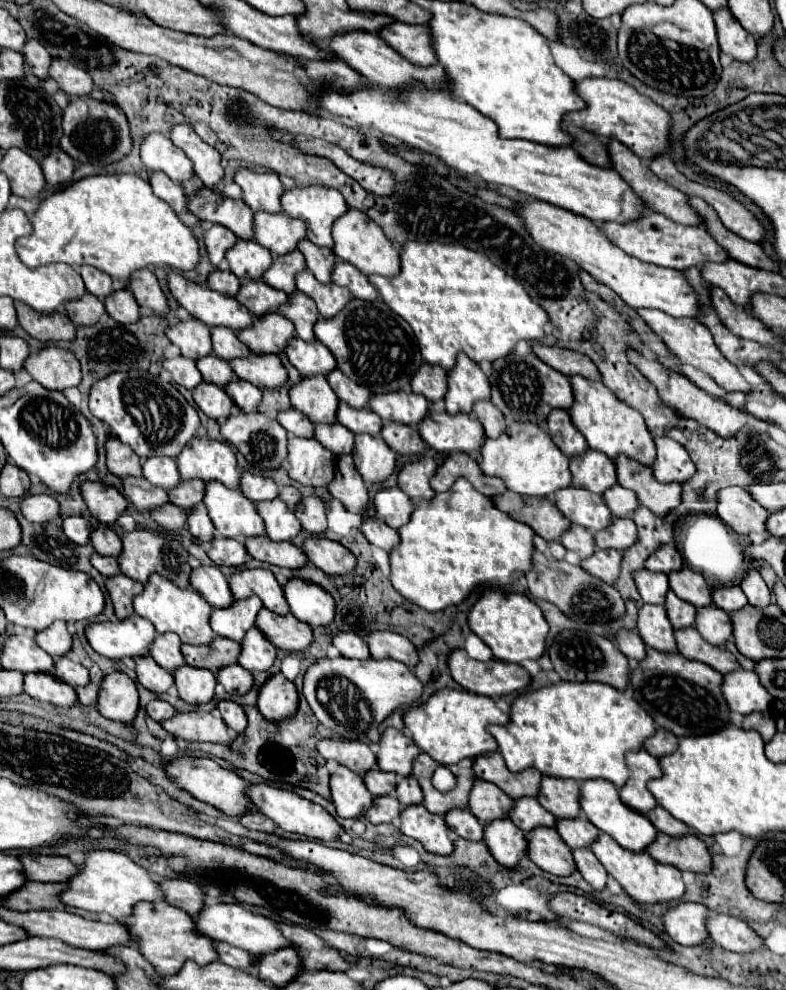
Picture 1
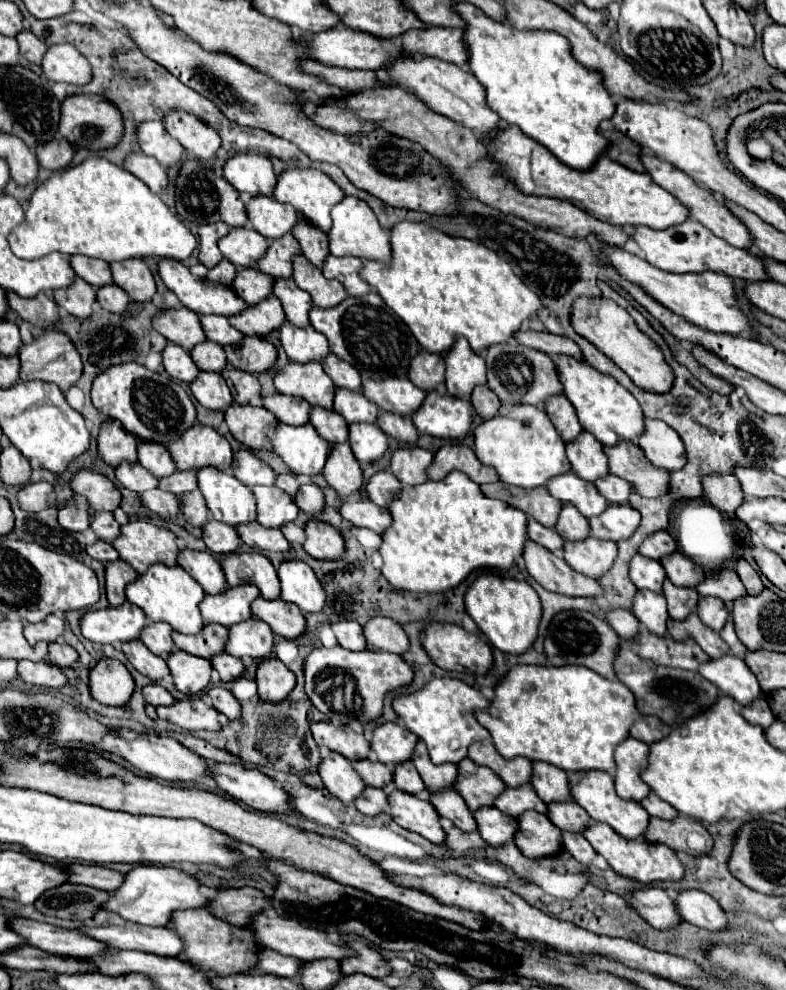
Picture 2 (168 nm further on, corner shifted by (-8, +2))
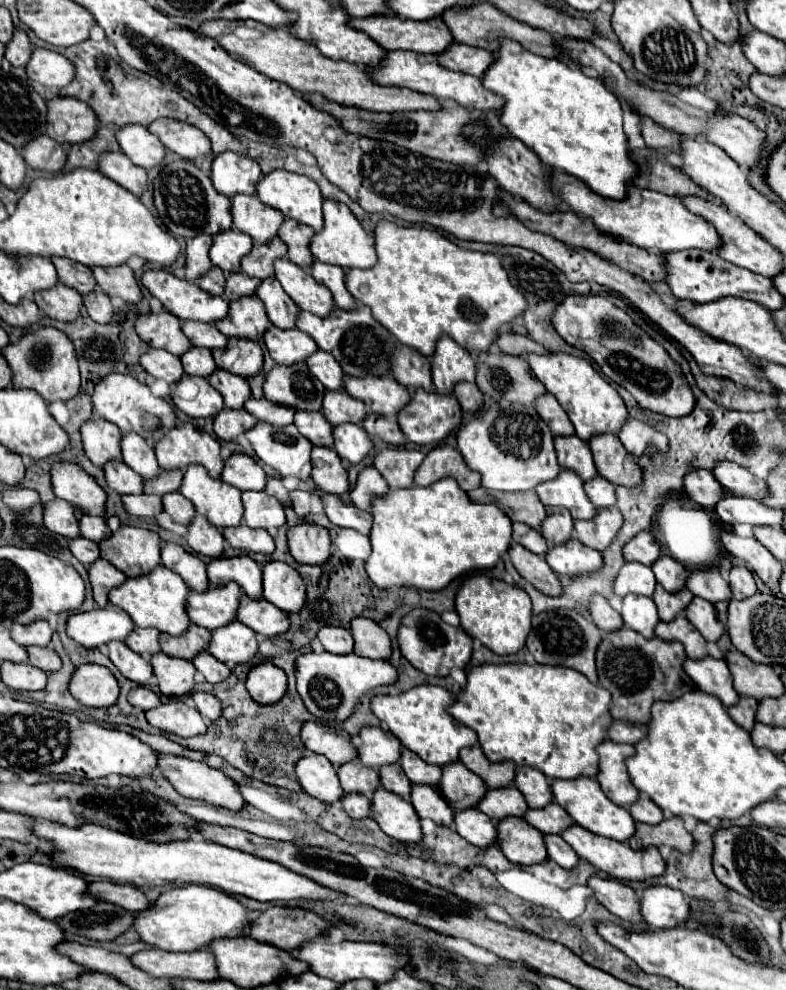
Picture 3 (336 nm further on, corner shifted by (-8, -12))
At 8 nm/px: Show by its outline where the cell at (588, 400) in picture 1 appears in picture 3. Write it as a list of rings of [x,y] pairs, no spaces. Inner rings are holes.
[[[550,352],[550,354],[522,354],[522,358],[530,364],[530,370],[534,376],[546,386],[550,394],[556,396],[560,406],[568,412],[576,436],[582,440],[590,440],[594,434],[618,434],[618,426],[626,422],[628,410],[624,406],[624,400],[620,394],[592,368],[592,364],[574,354],[562,354],[562,352]]]

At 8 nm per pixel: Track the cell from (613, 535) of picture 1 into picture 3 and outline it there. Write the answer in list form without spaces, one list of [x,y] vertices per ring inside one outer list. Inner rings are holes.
[[[616,506],[598,508],[594,518],[574,522],[574,536],[582,544],[600,552],[614,540],[614,534],[620,526],[622,526],[622,514]]]

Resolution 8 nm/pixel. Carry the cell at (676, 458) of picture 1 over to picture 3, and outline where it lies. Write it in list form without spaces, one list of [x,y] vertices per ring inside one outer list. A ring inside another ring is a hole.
[[[628,418],[624,422],[624,426],[618,432],[618,438],[624,444],[624,448],[634,456],[642,456],[648,446],[654,446],[660,452],[666,452],[668,446],[666,436],[662,432],[636,418]]]

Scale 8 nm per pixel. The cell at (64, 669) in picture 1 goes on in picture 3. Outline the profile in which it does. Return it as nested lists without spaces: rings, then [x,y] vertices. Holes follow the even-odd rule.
[[[26,646],[28,652],[28,662],[44,672],[54,672],[62,666],[58,654],[52,648],[42,648],[42,646]]]

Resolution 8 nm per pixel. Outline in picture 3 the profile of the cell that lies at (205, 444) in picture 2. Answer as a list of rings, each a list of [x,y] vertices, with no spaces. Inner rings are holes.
[[[192,422],[176,424],[174,430],[154,444],[154,454],[160,468],[166,466],[166,470],[186,470],[190,464],[202,464],[210,476],[220,478],[224,466],[218,440]]]

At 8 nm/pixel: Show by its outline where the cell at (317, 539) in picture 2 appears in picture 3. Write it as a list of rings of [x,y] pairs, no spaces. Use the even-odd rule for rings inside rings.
[[[296,524],[288,528],[288,548],[296,562],[320,566],[330,558],[330,536],[328,530],[316,524]]]

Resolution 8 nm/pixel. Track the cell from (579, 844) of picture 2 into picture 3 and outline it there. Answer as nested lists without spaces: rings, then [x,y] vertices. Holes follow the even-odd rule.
[[[544,834],[544,844],[548,858],[560,864],[562,868],[572,868],[578,864],[578,856],[570,848],[570,844],[566,844],[558,834]]]

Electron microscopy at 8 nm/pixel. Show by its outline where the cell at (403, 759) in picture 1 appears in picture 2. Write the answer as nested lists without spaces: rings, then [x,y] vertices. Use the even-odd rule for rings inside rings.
[[[386,722],[374,730],[372,750],[378,762],[396,766],[412,758],[416,742],[418,736],[414,732],[396,722]]]

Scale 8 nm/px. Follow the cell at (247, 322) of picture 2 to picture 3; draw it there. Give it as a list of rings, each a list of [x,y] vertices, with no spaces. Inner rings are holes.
[[[256,296],[232,300],[228,304],[226,318],[216,322],[216,328],[224,336],[250,338],[250,340],[260,340],[268,326],[270,326],[270,320],[266,318],[266,310]]]

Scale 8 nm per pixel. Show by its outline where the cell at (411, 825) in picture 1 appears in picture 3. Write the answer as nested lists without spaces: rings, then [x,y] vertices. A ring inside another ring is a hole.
[[[378,788],[372,796],[372,818],[378,822],[380,830],[400,842],[418,842],[422,838],[420,818],[398,794],[390,794]]]

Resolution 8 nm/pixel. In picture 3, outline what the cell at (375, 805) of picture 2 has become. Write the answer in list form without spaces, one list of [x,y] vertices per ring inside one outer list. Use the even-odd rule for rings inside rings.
[[[344,794],[340,798],[344,812],[350,818],[366,818],[370,816],[370,798],[366,798],[364,794]]]

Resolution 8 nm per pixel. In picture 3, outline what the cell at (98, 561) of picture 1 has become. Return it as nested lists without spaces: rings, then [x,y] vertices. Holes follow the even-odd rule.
[[[82,536],[70,540],[70,552],[72,552],[82,564],[94,562],[94,560],[98,560],[98,556],[100,556],[98,544],[96,544],[96,542],[90,542],[88,538],[82,538]]]

